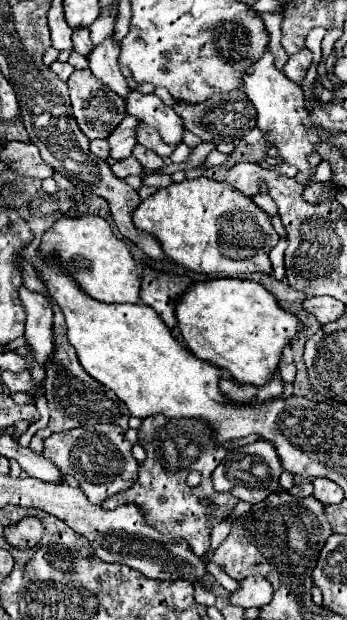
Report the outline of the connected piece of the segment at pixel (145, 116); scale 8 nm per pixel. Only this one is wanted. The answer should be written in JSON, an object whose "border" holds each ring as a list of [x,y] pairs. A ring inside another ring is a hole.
{"border":[[[129,90],[127,96],[127,112],[137,116],[145,124],[157,128],[161,138],[167,144],[179,144],[183,136],[183,124],[173,108],[165,106],[155,94],[141,94],[137,90]]]}

